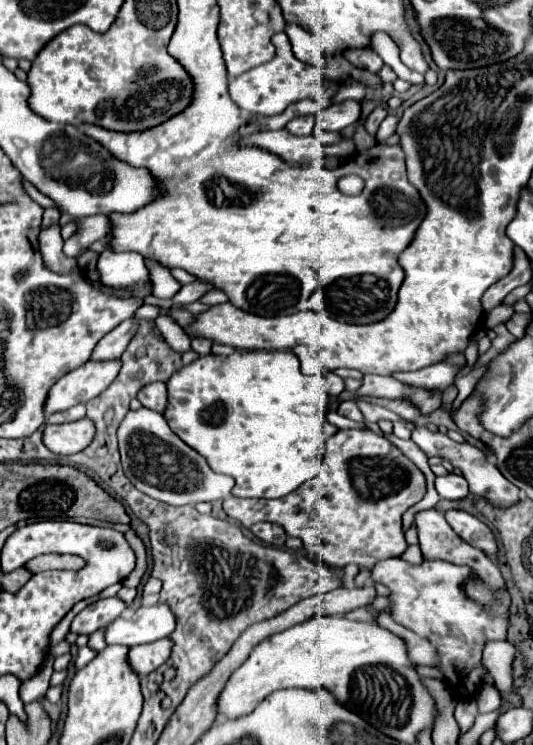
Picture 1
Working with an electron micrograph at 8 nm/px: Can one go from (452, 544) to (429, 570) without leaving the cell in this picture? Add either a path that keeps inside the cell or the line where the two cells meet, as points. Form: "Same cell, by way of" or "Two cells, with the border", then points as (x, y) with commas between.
Two cells, with the border (423, 558), (448, 561), (448, 563), (465, 565), (472, 568), (473, 572), (481, 579), (481, 583), (469, 584), (467, 586), (467, 594), (476, 600)

